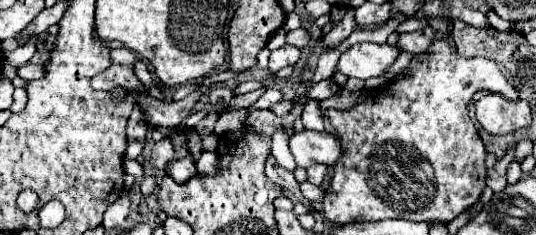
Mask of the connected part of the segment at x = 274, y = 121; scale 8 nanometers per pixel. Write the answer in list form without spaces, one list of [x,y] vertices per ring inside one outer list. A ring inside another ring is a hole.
[[[301,96],[291,112],[285,116],[275,116],[271,110],[253,110],[247,116],[247,126],[251,126],[251,128],[259,126],[259,132],[269,134],[269,136],[273,136],[275,132],[285,132],[287,136],[293,136],[295,134],[293,122],[301,118],[306,101],[306,97]]]

